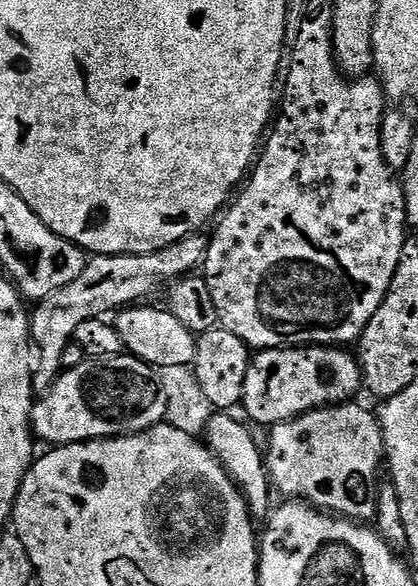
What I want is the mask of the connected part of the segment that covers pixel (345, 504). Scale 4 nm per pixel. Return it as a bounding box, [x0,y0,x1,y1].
[265,403,385,523]

